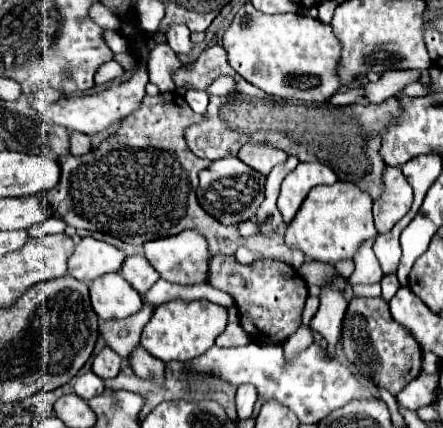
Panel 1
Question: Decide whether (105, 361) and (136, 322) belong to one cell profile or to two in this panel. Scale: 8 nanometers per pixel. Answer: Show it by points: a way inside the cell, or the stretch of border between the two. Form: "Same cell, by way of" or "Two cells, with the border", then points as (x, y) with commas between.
Two cells, with the border (106, 346), (114, 350), (116, 354), (119, 354), (123, 358), (123, 361), (125, 363)

